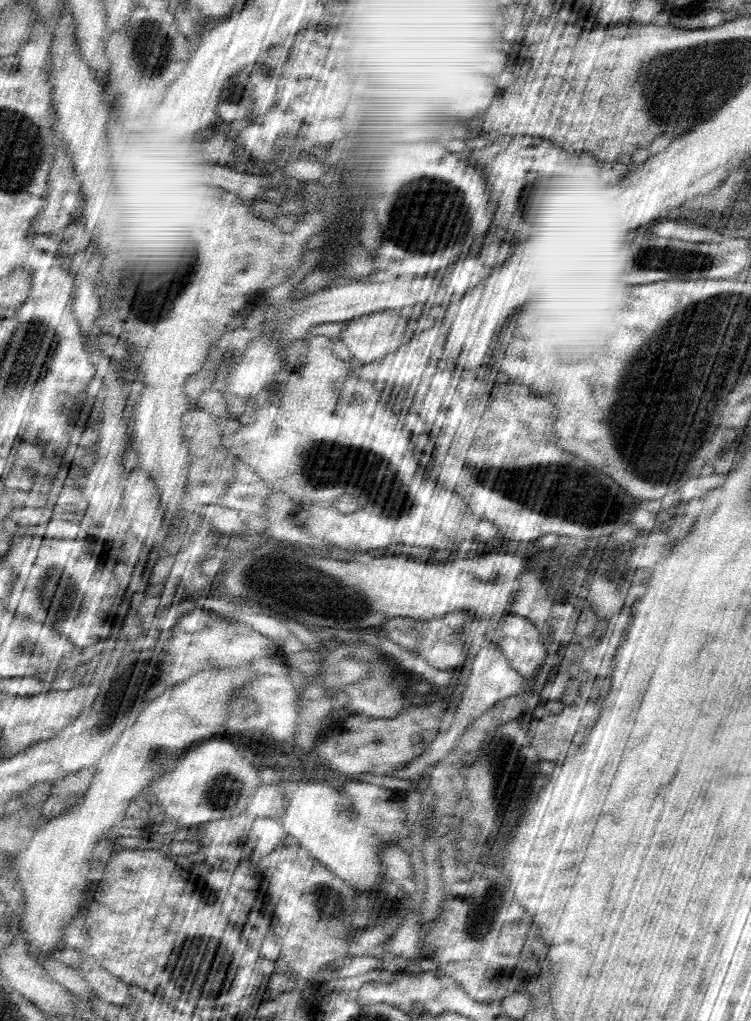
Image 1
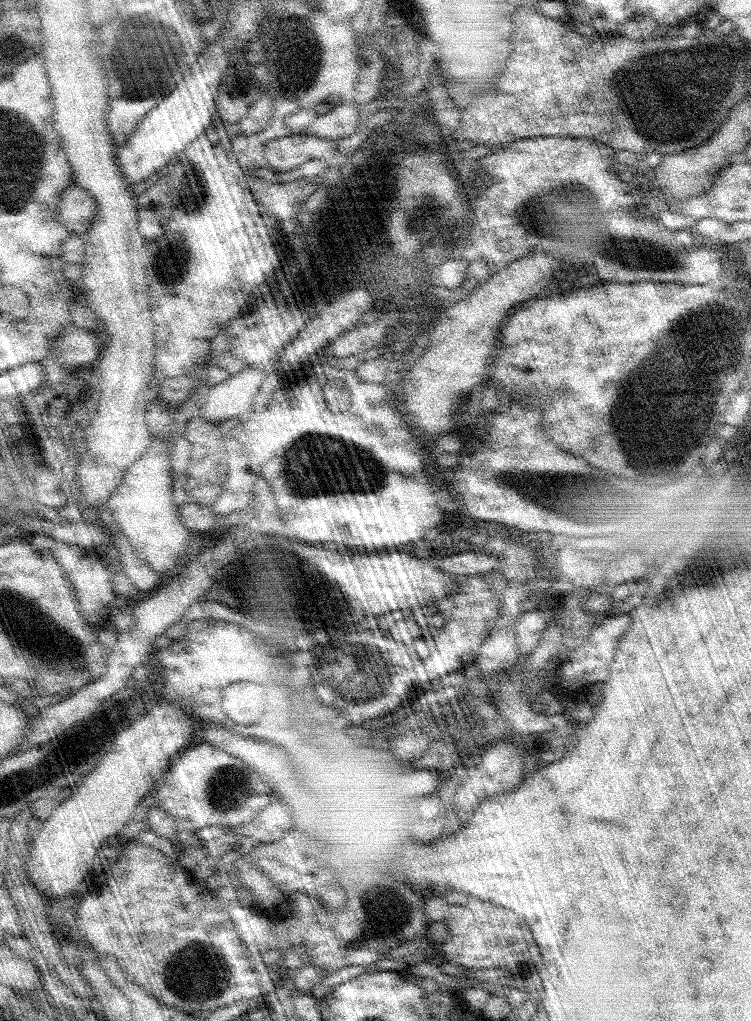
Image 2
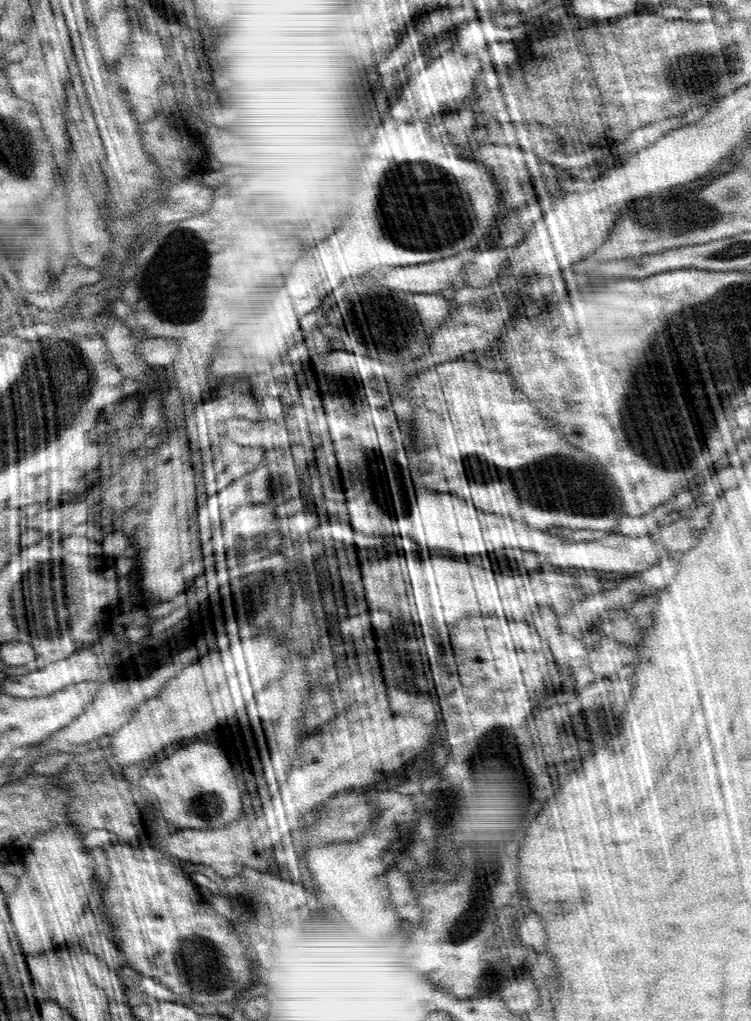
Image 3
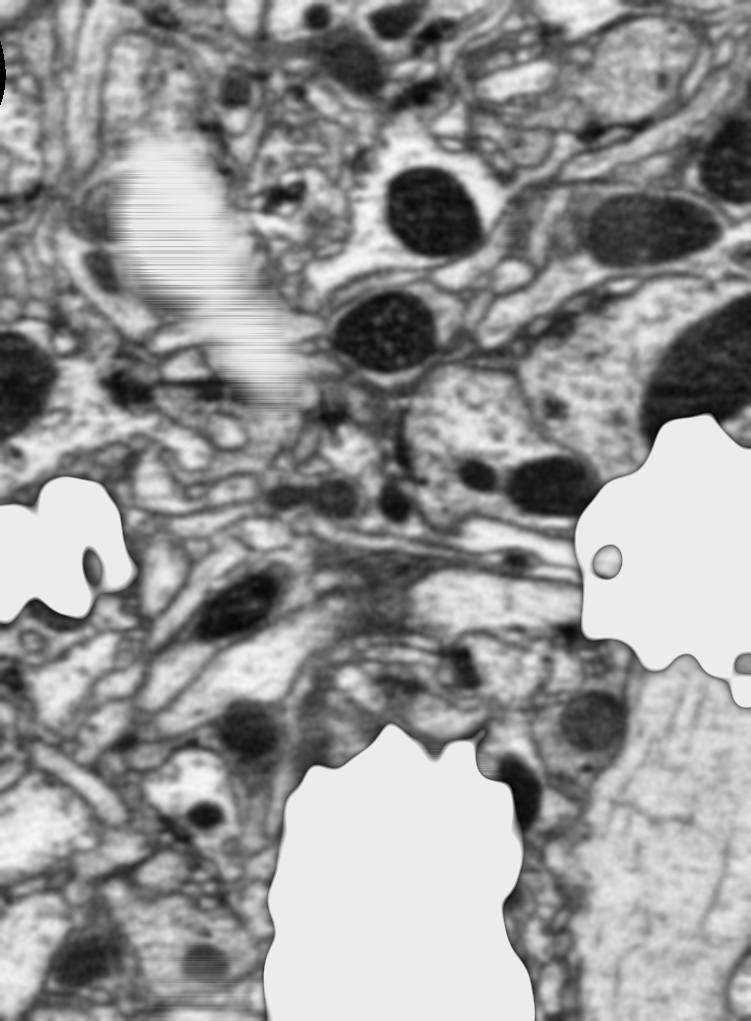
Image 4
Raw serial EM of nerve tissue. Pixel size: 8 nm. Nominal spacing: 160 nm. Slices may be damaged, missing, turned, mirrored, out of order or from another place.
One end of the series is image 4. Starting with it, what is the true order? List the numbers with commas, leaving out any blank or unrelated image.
4, 3, 1, 2

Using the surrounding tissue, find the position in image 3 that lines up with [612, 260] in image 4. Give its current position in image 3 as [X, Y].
[611, 250]

